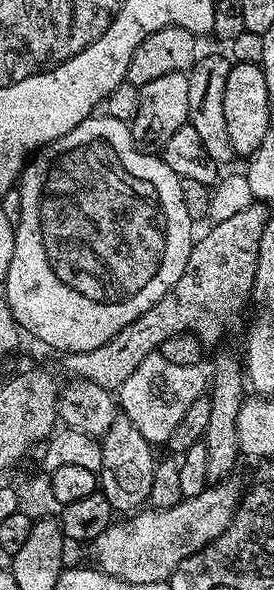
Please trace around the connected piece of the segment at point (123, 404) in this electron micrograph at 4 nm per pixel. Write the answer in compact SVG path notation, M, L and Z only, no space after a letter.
M158 353L147 355L134 373L118 389L118 407L132 425L142 433L148 444L167 444L170 433L186 414L186 409L206 391L206 371L203 366L176 365Z

